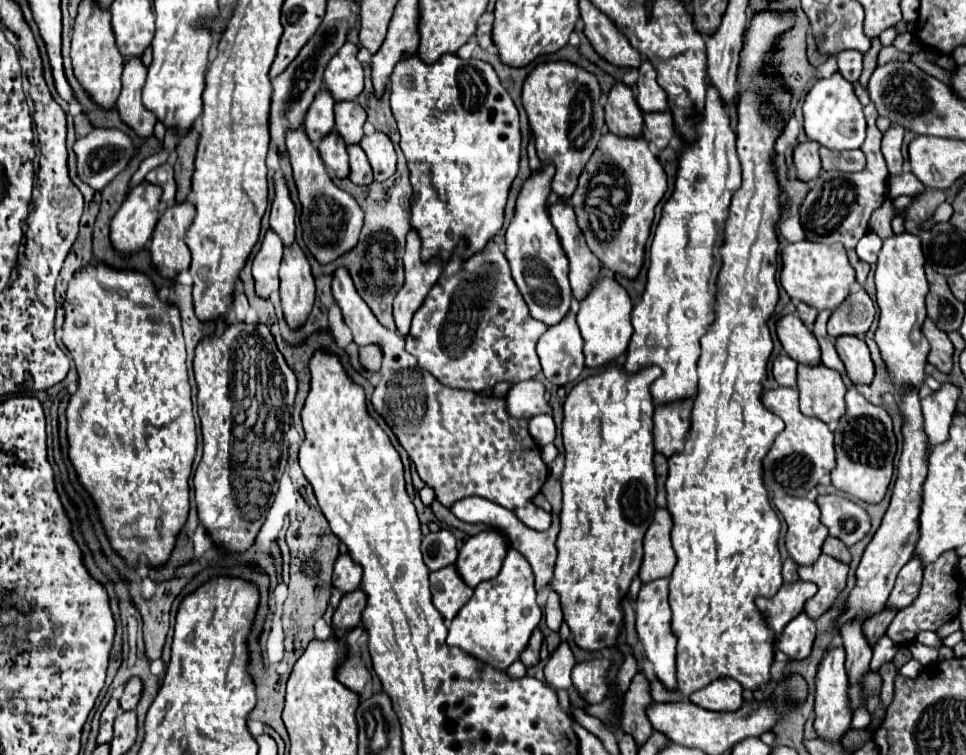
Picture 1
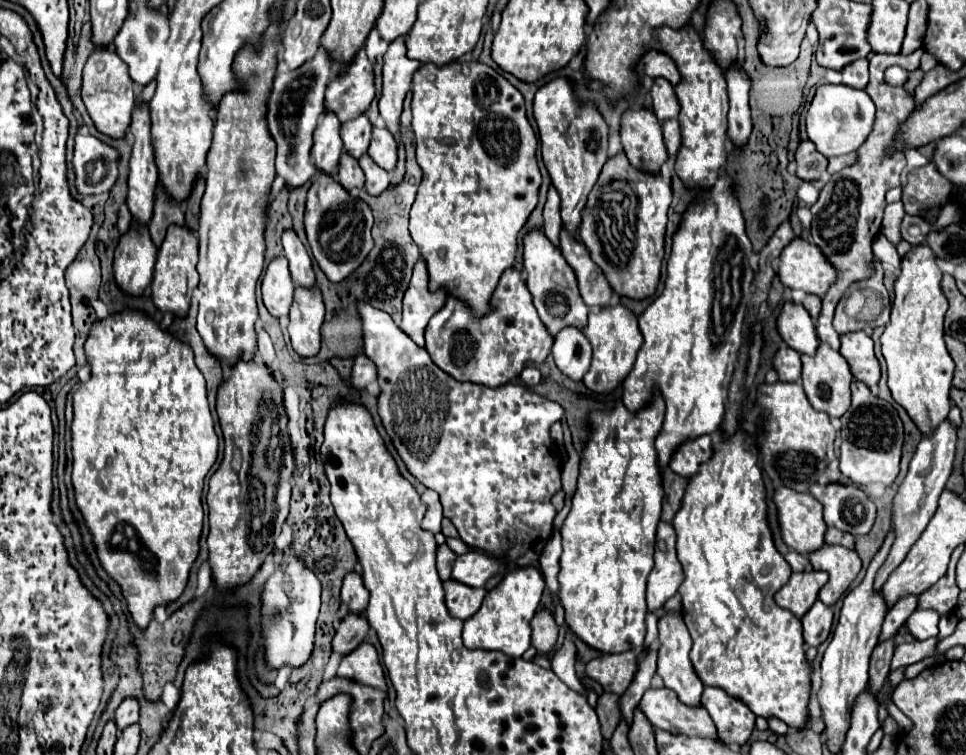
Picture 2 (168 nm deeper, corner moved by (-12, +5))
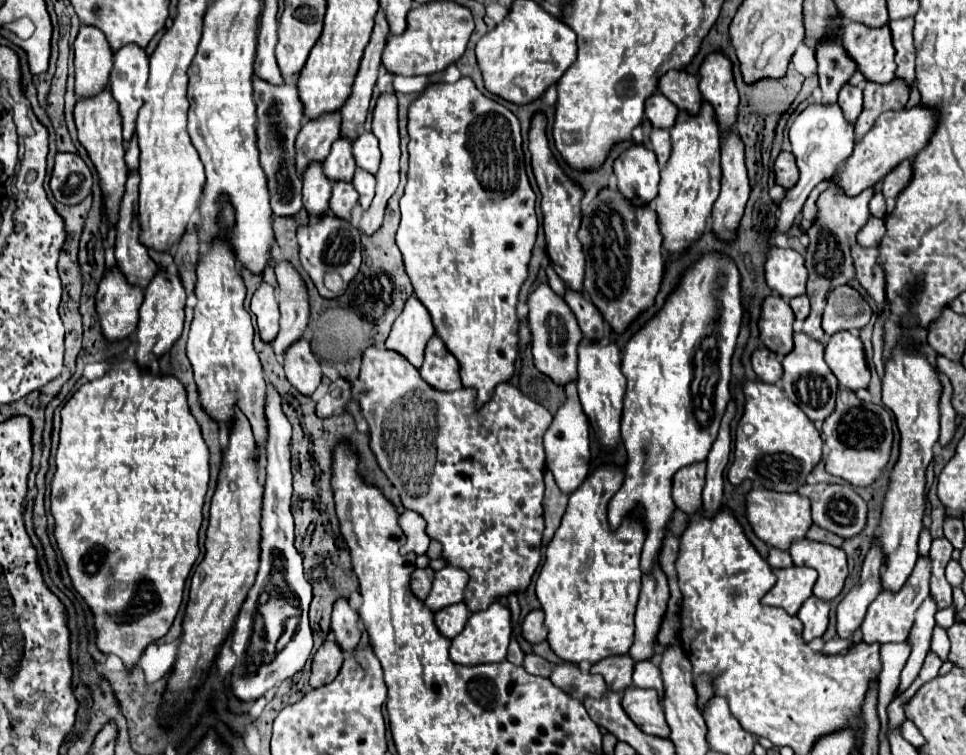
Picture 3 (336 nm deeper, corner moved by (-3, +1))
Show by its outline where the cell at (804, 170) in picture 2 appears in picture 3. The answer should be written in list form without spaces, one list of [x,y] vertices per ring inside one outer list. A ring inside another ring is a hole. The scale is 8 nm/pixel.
[[[781,153],[775,161],[775,183],[781,185],[783,189],[791,189],[797,179],[799,179],[799,171],[795,163],[795,155]]]

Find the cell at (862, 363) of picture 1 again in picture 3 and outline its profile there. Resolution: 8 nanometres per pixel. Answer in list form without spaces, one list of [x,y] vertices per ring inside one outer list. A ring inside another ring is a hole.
[[[849,331],[831,335],[825,345],[825,361],[839,379],[839,383],[851,391],[863,389],[869,383],[869,367],[863,353],[863,343]]]

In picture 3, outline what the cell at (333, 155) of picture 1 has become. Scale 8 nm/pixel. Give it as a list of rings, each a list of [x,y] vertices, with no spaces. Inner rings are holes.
[[[339,181],[339,185],[333,185],[333,195],[331,195],[329,207],[331,207],[331,213],[335,217],[349,221],[355,205],[357,205],[357,193],[355,193],[351,183]]]

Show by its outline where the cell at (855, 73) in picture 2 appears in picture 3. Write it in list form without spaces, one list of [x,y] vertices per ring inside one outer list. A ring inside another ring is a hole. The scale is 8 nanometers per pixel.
[[[843,85],[843,89],[839,91],[839,107],[845,115],[845,119],[855,125],[857,117],[863,111],[863,91],[859,87],[851,87],[851,85]]]

